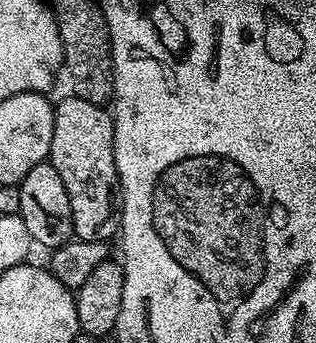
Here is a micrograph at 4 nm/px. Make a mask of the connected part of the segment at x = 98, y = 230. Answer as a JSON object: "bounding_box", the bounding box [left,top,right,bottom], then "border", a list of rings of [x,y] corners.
{"bounding_box":[48,94,122,241],"border":[[[68,94],[65,100],[56,100],[52,109],[54,114],[54,138],[50,138],[48,160],[58,170],[62,183],[70,200],[72,215],[72,230],[77,240],[111,241],[120,231],[120,209],[122,197],[120,194],[120,175],[114,162],[114,126],[112,112],[107,107],[86,102],[82,97]]]}

